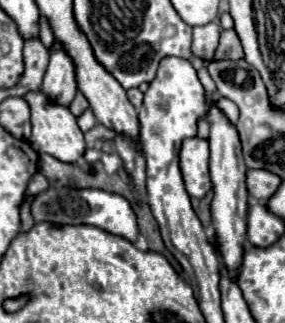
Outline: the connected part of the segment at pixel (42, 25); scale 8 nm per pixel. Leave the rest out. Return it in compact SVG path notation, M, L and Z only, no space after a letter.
M45 16L39 18L39 37L44 46L50 51L54 42L54 35L51 26L49 26L49 20Z

